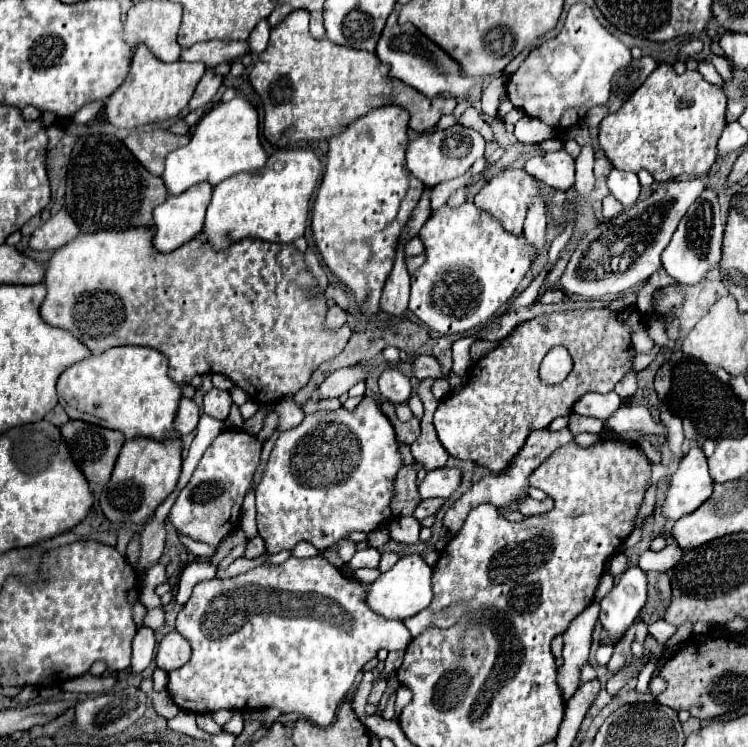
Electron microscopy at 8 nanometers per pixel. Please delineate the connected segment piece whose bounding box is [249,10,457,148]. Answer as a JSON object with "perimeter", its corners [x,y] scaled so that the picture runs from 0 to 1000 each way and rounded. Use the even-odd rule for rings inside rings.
{"perimeter":[[[394,13],[368,37],[362,37],[360,62],[346,72],[333,110],[349,129],[354,145],[352,179],[365,195],[378,198],[402,187],[437,187],[475,158],[491,153],[501,142],[531,139],[547,150],[547,171],[566,179],[576,174],[590,155],[603,153],[608,131],[568,131],[520,102],[520,91],[501,72],[451,62],[443,54],[418,54],[413,46],[413,16]]]}

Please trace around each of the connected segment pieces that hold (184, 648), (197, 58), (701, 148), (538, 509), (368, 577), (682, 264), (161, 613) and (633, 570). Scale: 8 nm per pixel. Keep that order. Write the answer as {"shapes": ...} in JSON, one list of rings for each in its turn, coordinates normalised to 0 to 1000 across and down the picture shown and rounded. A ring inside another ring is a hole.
{"shapes":[[[[226,846],[218,851],[210,867],[210,892],[221,900],[245,892],[255,881],[255,865],[239,846]]],[[[282,54],[282,56],[269,56],[261,59],[250,67],[242,70],[242,80],[247,83],[271,83],[279,91],[295,86],[295,83],[309,83],[325,72],[333,70],[333,56],[298,56],[298,54]]],[[[881,86],[878,94],[854,115],[854,120],[825,147],[806,158],[801,166],[801,193],[809,209],[825,228],[854,230],[865,228],[878,244],[900,241],[908,233],[945,233],[959,212],[959,187],[969,171],[972,131],[967,120],[948,112],[932,94],[902,99],[897,86]]],[[[702,664],[702,667],[697,667],[694,672],[691,672],[691,683],[697,685],[697,688],[702,688],[702,691],[718,691],[718,688],[729,688],[729,685],[734,685],[739,680],[739,669],[737,667],[729,667],[729,669],[713,669],[713,667],[707,667],[707,664]]],[[[483,760],[483,763],[475,763],[475,766],[472,766],[472,771],[475,771],[480,779],[485,779],[485,782],[499,779],[507,768],[509,768],[507,760]]],[[[943,252],[940,260],[924,273],[918,286],[910,292],[894,329],[889,332],[886,359],[905,380],[929,383],[945,369],[948,361],[961,356],[964,332],[967,332],[967,297],[961,286],[959,260],[951,252]]],[[[218,811],[197,817],[197,825],[194,825],[194,838],[199,838],[199,841],[210,843],[210,841],[215,841],[218,835],[221,835],[221,817],[218,817]]],[[[844,758],[825,776],[820,790],[803,803],[801,833],[822,859],[841,843],[865,801],[865,774],[854,758]]]]}

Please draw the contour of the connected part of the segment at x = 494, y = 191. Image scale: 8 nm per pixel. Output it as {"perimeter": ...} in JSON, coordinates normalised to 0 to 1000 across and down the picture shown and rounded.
{"perimeter":[[[675,228],[664,236],[659,236],[648,249],[646,254],[635,262],[635,276],[648,281],[651,286],[656,286],[662,295],[667,295],[672,300],[672,305],[683,313],[699,313],[699,300],[702,300],[702,292],[705,292],[705,278],[707,278],[707,270],[715,268],[715,262],[729,262],[723,249],[721,249],[721,241],[715,241],[710,233],[705,233],[702,228]]]}

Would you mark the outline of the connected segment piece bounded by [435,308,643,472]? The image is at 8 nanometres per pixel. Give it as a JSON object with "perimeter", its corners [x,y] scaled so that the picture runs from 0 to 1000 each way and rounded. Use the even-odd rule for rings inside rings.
{"perimeter":[[[782,412],[734,418],[694,434],[667,466],[630,490],[616,525],[598,527],[587,535],[582,576],[592,600],[614,616],[630,616],[656,632],[670,632],[699,600],[710,576],[726,576],[745,557],[763,554],[766,541],[785,525],[820,522],[846,495],[849,466],[844,461],[844,444],[852,436],[860,434],[849,412],[830,418]],[[742,461],[761,466],[766,495],[755,511],[731,517],[721,511],[721,487]]]}

